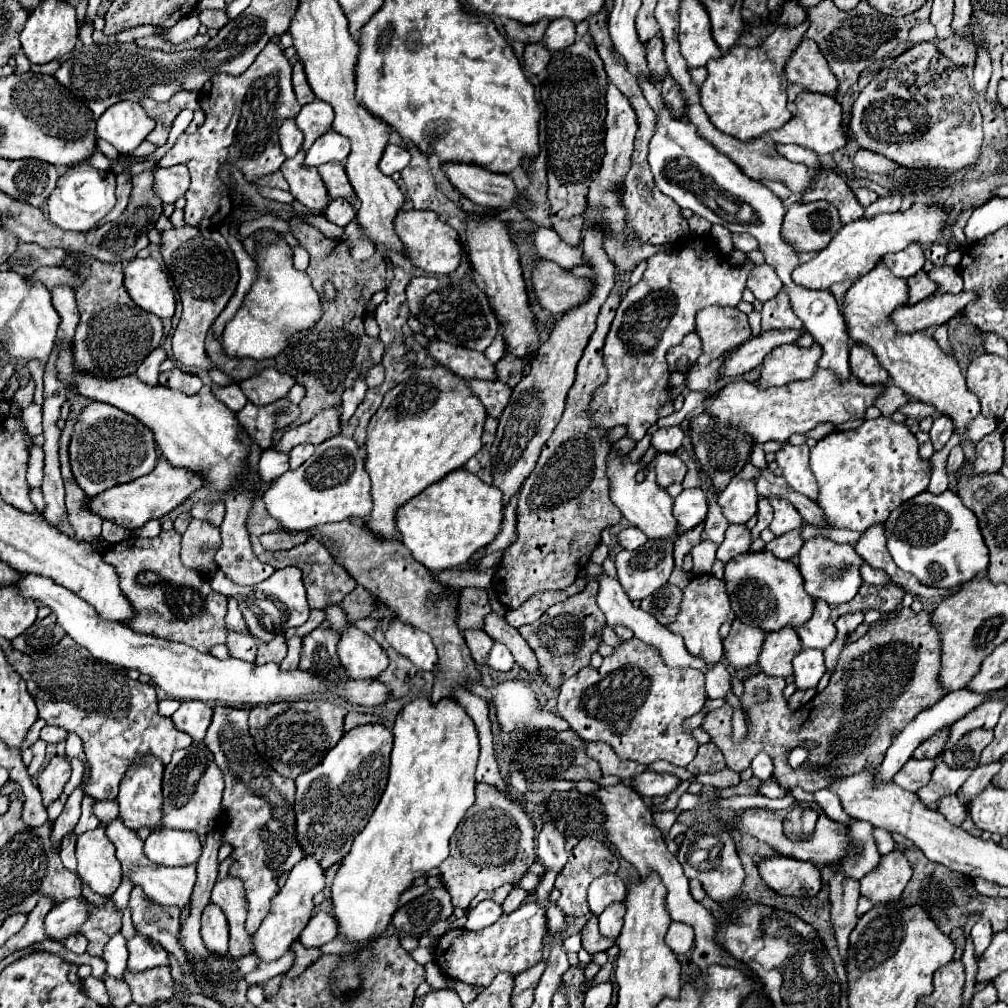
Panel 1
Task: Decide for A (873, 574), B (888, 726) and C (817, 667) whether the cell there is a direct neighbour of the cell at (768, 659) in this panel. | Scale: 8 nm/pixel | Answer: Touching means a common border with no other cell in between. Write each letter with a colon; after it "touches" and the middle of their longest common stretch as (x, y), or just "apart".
A: apart
B: touches (773, 675)
C: touches (793, 659)

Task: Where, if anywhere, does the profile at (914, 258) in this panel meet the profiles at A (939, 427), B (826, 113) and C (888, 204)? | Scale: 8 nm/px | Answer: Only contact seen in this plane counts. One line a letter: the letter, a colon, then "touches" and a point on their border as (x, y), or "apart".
A: apart
B: apart
C: apart

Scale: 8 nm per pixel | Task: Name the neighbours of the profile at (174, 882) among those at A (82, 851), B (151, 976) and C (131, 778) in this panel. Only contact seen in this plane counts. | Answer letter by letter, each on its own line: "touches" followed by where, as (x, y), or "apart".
A: touches (115, 850)
B: apart
C: touches (125, 825)

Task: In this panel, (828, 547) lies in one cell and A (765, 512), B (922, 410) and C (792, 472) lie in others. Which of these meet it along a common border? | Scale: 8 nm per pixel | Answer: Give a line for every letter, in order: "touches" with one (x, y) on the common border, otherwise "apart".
A: apart
B: apart
C: apart

